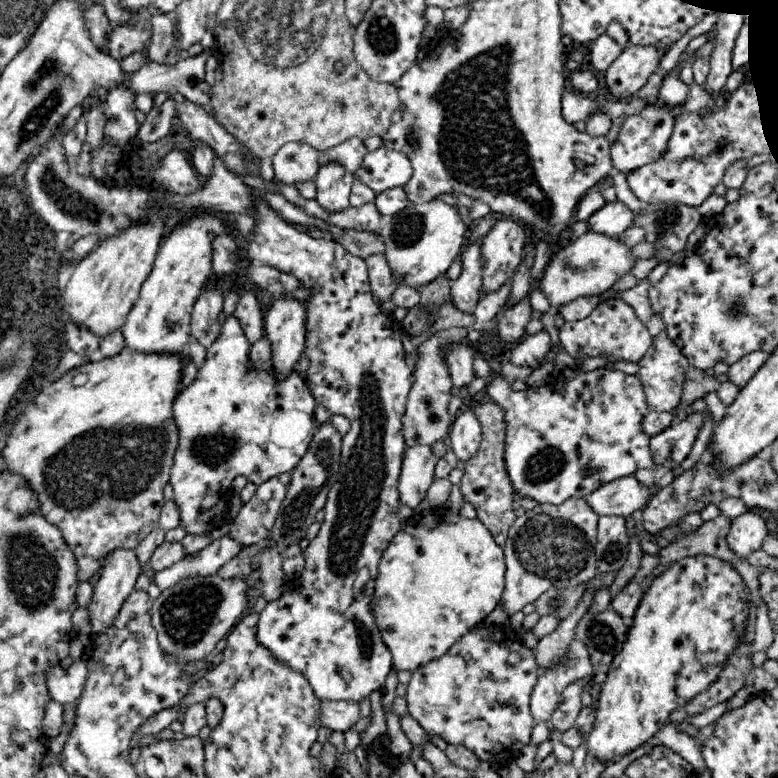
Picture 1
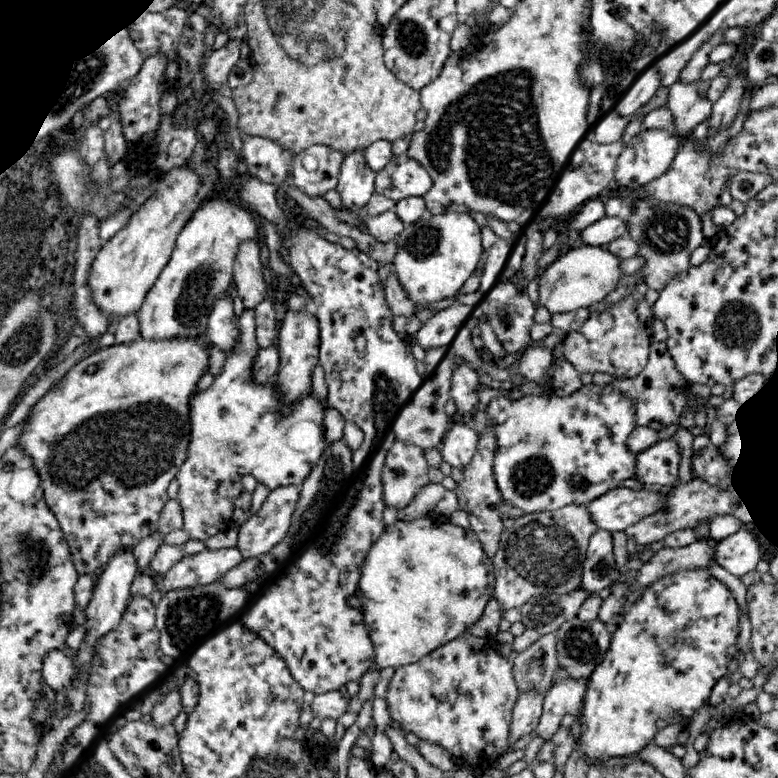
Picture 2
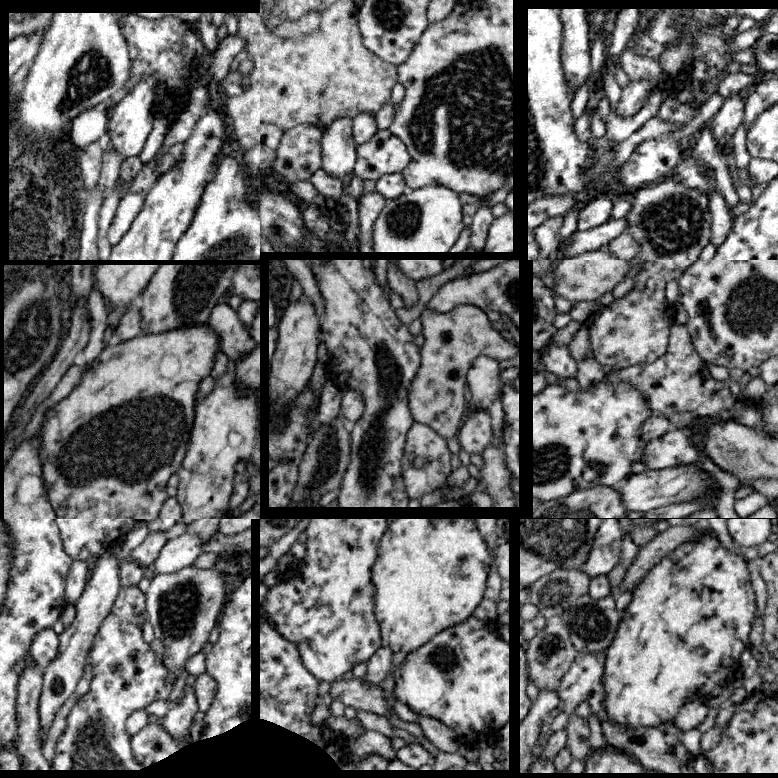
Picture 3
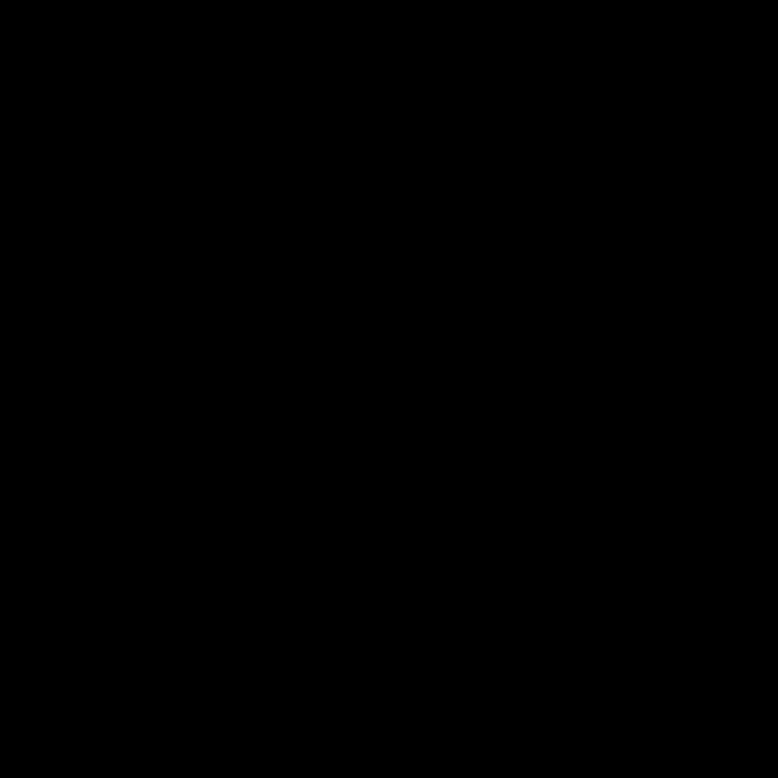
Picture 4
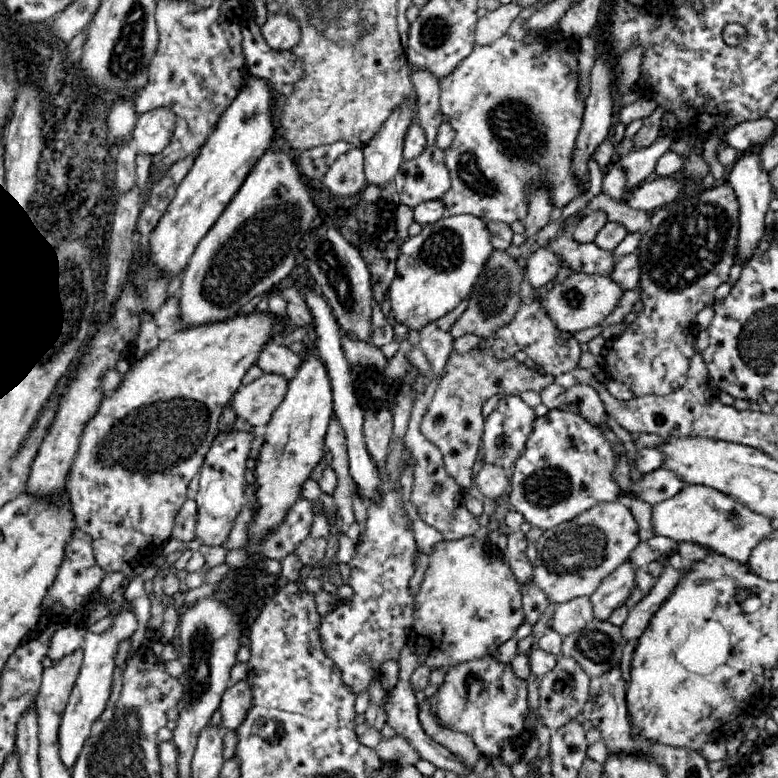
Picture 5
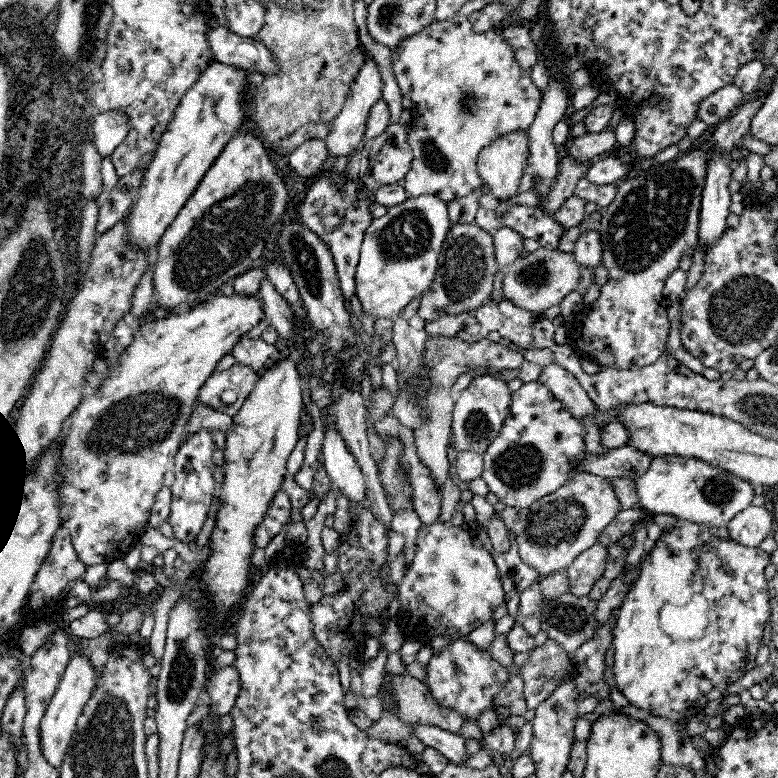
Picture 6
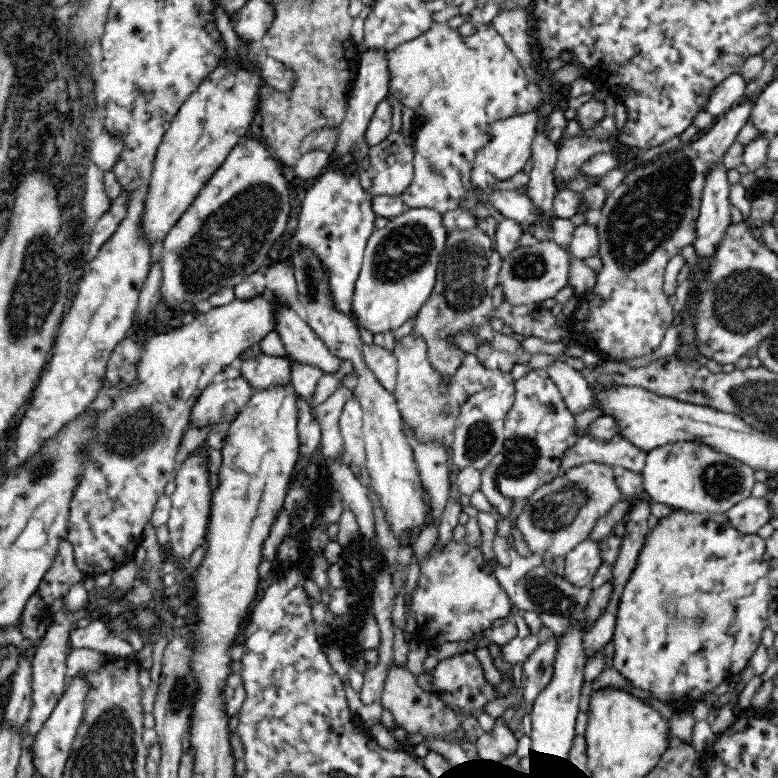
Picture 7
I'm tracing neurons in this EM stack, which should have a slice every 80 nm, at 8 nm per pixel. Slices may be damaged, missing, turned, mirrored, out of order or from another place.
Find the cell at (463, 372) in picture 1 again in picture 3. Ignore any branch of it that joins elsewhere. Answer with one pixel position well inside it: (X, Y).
(483, 377)

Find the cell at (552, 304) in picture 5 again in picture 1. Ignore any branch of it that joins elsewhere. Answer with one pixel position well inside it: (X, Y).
(589, 264)

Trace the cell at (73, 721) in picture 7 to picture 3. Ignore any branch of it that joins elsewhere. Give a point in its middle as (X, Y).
(59, 676)

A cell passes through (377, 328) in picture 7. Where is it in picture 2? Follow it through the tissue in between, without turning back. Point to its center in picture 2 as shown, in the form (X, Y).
(433, 258)

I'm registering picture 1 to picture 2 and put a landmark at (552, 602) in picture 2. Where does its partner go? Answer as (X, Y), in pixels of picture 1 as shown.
(564, 591)

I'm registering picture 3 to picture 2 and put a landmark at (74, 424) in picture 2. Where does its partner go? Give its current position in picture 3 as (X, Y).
(76, 427)

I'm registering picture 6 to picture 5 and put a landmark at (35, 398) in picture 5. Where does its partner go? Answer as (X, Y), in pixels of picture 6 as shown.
(7, 395)

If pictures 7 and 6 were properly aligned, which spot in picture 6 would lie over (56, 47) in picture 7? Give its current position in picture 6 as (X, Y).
(55, 37)

